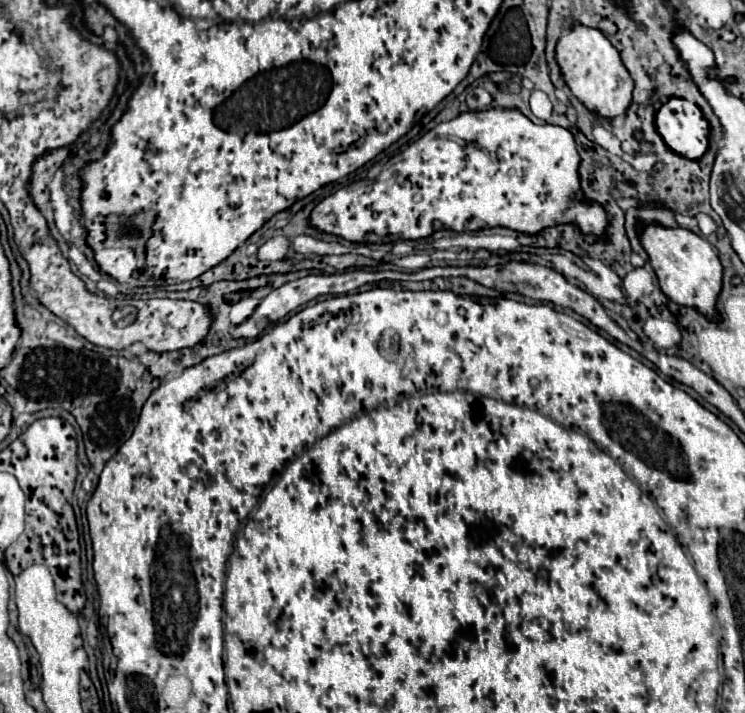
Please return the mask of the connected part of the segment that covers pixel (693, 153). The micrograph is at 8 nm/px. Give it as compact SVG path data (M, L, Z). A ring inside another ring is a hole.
M670 98L656 114L656 126L664 142L680 156L700 160L708 150L710 124L702 110L682 98Z

